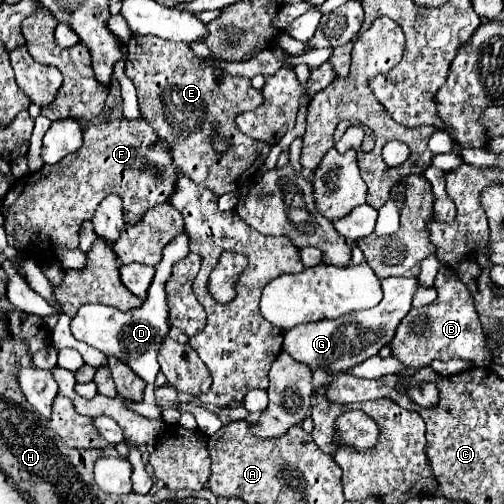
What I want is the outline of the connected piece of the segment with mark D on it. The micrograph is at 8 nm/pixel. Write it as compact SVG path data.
M185 234L173 238L163 248L163 260L157 266L157 274L149 286L147 298L143 306L121 312L115 306L103 306L103 304L85 304L79 308L77 316L71 320L71 332L77 340L87 342L89 346L101 350L105 356L115 356L123 364L127 364L139 378L143 378L147 384L155 382L155 376L159 374L159 350L169 334L169 304L167 304L167 290L165 282L171 276L171 268L175 262L183 260L189 254L189 238Z

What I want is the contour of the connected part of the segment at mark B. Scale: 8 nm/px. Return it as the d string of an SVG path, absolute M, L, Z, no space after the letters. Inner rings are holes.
M441 268L435 278L437 298L423 308L413 308L399 324L391 340L391 356L403 362L405 368L417 370L429 366L433 360L469 360L477 366L489 366L489 352L485 352L483 328L473 304L471 290L461 282L457 272L451 268Z

